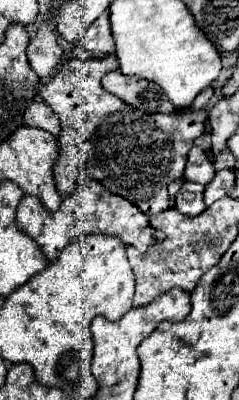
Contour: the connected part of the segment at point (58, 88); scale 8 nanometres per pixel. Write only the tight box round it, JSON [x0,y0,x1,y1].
[39,54,207,214]

